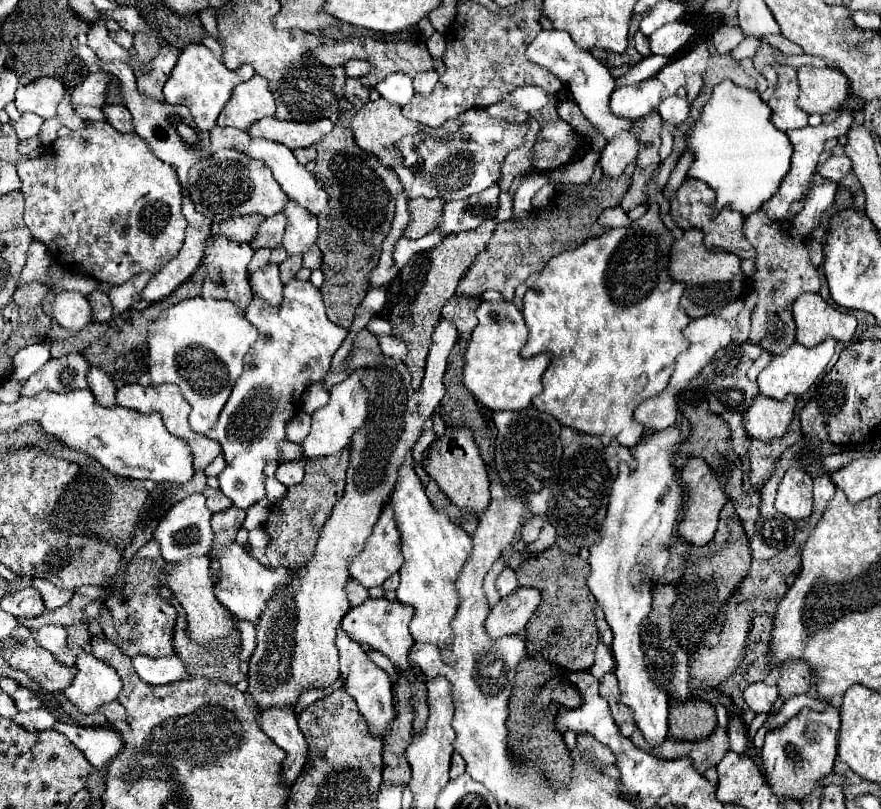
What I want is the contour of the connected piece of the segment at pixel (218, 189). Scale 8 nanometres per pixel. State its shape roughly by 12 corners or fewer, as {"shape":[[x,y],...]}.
{"shape":[[220,150],[188,172],[212,222],[274,216],[288,196],[264,162]]}

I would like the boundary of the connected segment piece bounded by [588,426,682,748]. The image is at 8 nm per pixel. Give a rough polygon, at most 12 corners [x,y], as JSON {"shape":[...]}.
{"shape":[[680,430],[642,438],[612,484],[588,588],[614,632],[614,674],[644,740],[668,696],[638,624],[682,512]]}

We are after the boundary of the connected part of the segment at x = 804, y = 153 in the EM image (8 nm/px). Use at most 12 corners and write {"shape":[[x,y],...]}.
{"shape":[[852,112],[834,122],[790,130],[792,166],[761,209],[791,221],[790,206],[806,196],[828,138],[850,130]]}

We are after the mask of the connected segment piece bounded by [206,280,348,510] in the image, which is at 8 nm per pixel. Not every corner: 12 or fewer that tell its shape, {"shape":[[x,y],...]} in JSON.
{"shape":[[310,282],[254,298],[258,340],[206,434],[220,490],[266,498],[264,466],[348,332]]}

